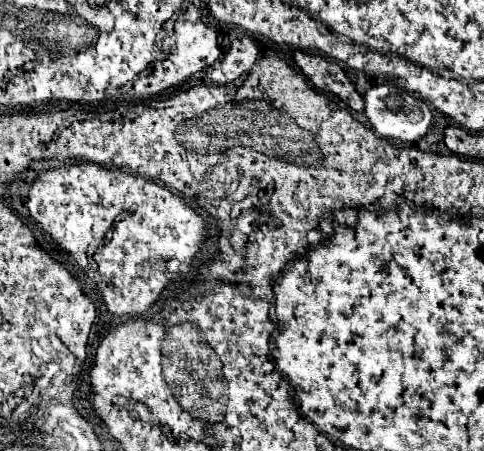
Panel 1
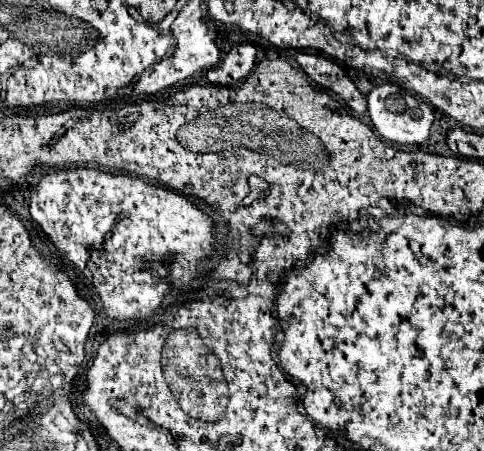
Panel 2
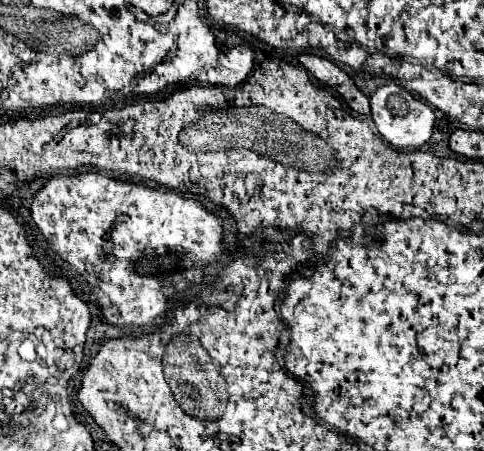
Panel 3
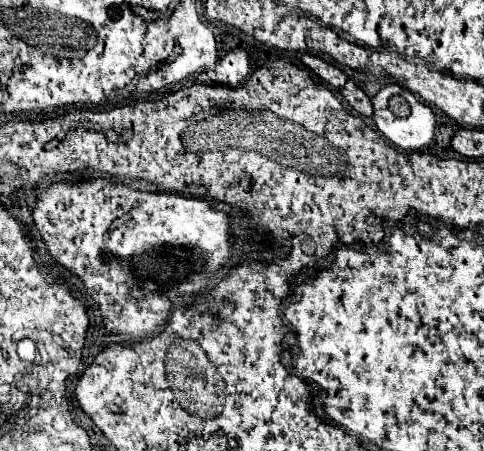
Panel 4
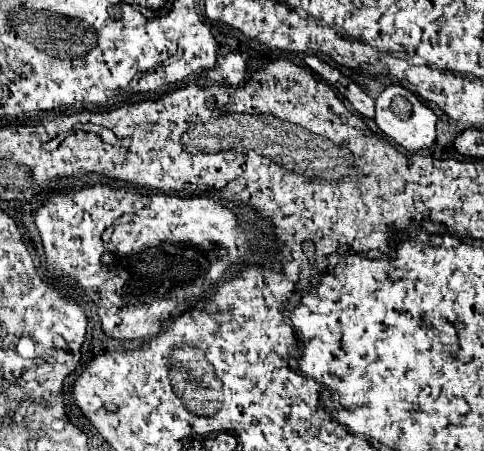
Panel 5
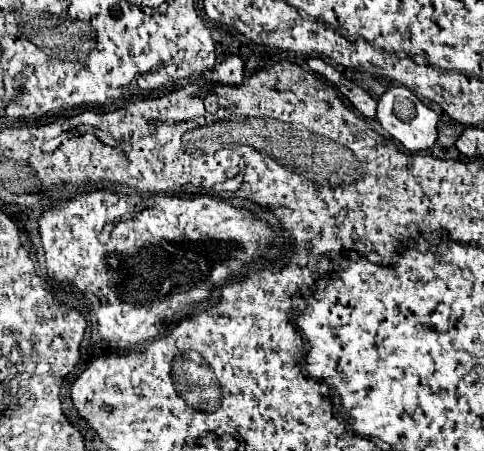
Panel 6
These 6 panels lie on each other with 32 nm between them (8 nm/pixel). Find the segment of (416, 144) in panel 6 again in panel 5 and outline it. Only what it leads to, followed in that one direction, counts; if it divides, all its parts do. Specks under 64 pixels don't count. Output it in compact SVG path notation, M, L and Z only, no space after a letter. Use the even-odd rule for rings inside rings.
M388 86L378 98L376 98L376 124L382 132L386 132L396 144L404 146L410 152L428 148L436 140L436 114L420 102L416 94L412 94L408 88L402 86Z

